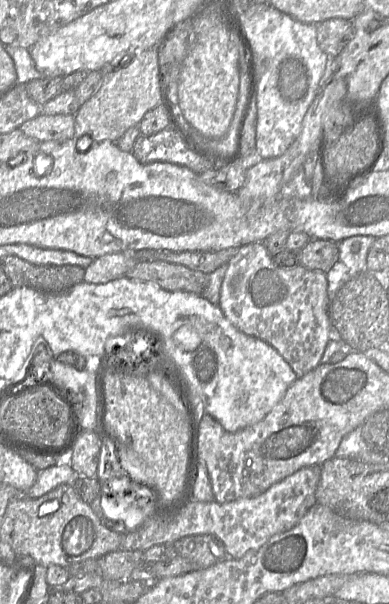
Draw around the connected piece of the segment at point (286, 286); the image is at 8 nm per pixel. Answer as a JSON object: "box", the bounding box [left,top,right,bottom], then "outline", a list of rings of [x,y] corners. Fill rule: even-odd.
{"box":[218,242,331,377],"outline":[[[263,242],[242,245],[226,264],[220,288],[218,306],[225,317],[241,332],[269,343],[288,362],[298,377],[302,377],[321,364],[325,348],[330,341],[331,321],[328,314],[326,274],[298,265],[293,269],[276,266]]]}

